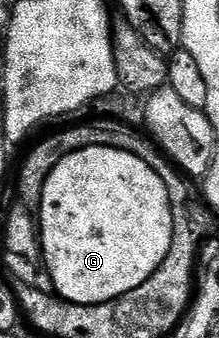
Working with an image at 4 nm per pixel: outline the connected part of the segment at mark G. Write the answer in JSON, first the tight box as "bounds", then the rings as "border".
{"bounds":[40,148,174,306],"border":[[[84,148],[71,154],[62,154],[58,158],[56,168],[48,176],[48,180],[42,189],[42,204],[40,207],[40,245],[42,257],[46,260],[46,266],[50,269],[50,281],[56,294],[65,302],[72,302],[76,305],[94,306],[111,302],[114,299],[140,288],[149,278],[157,275],[162,262],[168,256],[168,252],[174,245],[174,213],[170,211],[172,193],[166,187],[166,182],[141,158],[134,154],[133,149],[117,150],[116,148]]]}

